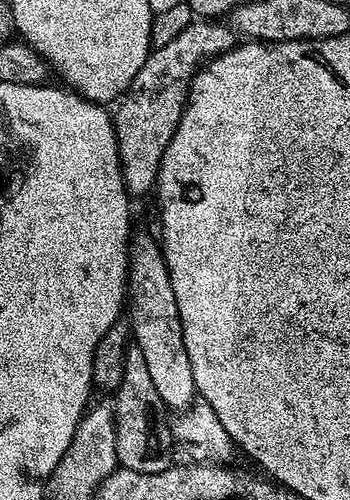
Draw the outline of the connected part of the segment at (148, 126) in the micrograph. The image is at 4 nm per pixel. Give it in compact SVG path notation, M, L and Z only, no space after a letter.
M192 20L185 30L180 30L173 36L169 42L164 42L155 47L149 53L146 64L142 64L142 68L138 68L138 76L134 76L134 80L124 91L119 99L118 105L114 110L114 125L116 127L116 147L118 148L118 156L120 157L120 171L124 177L124 189L129 195L144 194L148 189L153 189L156 183L156 173L160 170L160 161L166 152L166 144L170 144L170 140L174 136L174 132L178 128L178 120L184 111L184 105L188 102L188 88L192 85L192 78L197 70L204 65L205 62L225 54L227 50L231 50L237 45L238 35L231 25L225 24L220 20Z

